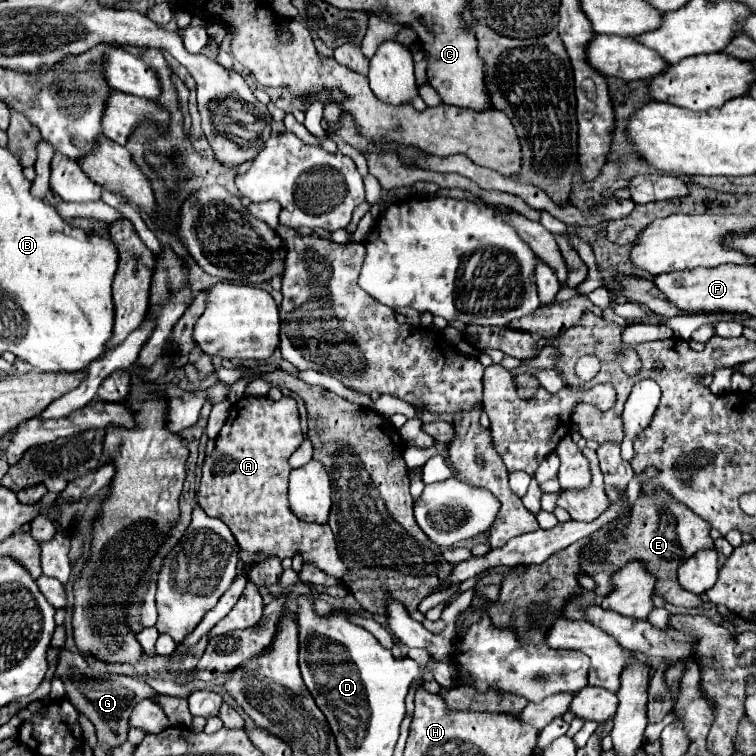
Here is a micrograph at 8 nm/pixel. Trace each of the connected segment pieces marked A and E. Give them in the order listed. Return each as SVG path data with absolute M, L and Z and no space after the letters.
M244 396L232 404L230 418L214 442L214 452L204 460L202 480L198 488L198 506L208 516L220 518L230 528L240 548L242 572L224 592L216 608L204 616L196 632L192 632L184 644L176 646L176 652L170 658L172 662L180 664L186 650L190 650L202 634L210 632L212 626L234 608L248 584L248 570L254 564L260 564L270 556L284 560L300 554L304 564L312 564L336 578L344 576L344 562L338 556L330 526L302 522L292 516L288 508L288 474L292 472L288 458L296 452L302 440L304 436L300 430L298 406L294 398L284 396L282 400L274 402L270 398Z
M658 488L656 494L642 492L638 496L638 500L634 502L634 506L630 510L628 528L624 530L624 540L618 540L612 546L610 546L610 542L604 544L604 534L608 530L610 530L610 524L592 534L592 538L594 538L592 554L604 554L604 558L606 558L606 562L610 562L610 566L594 564L590 560L584 562L586 572L596 582L598 596L608 596L612 592L612 576L620 568L624 568L630 560L638 560L644 566L648 566L650 574L654 574L654 578L656 578L654 594L656 596L662 596L666 602L670 602L674 606L684 606L684 608L696 608L703 603L700 596L692 594L680 586L677 570L684 560L688 560L696 552L700 552L704 548L714 548L714 540L710 538L710 524L706 520L696 516L690 508L686 508L678 500L674 500L666 490Z

